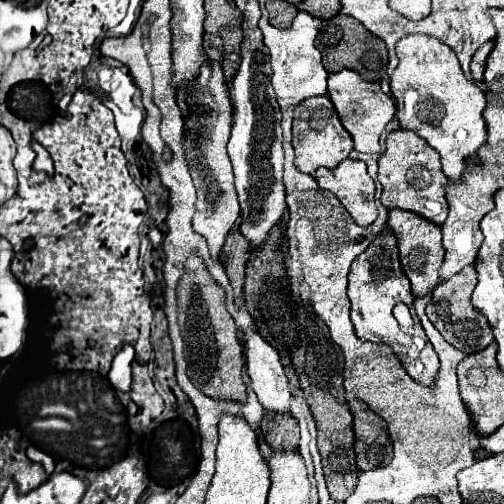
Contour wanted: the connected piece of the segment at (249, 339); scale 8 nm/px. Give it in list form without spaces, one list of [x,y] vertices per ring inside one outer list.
[[[252,327],[246,335],[246,371],[252,379],[252,389],[258,395],[264,411],[288,413],[290,411],[290,387],[278,353],[270,347]]]

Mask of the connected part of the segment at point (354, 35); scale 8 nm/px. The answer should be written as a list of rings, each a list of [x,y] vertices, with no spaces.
[[[336,15],[326,21],[326,27],[320,27],[316,35],[316,47],[322,53],[324,67],[328,73],[336,73],[340,69],[354,69],[366,81],[380,81],[386,75],[388,51],[382,39],[372,35],[360,21],[348,15]]]

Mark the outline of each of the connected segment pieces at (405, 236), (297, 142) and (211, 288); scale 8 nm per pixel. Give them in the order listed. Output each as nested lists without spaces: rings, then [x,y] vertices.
[[[390,209],[388,211],[388,227],[398,239],[398,251],[400,251],[400,263],[410,279],[414,297],[424,297],[440,283],[440,267],[444,261],[444,247],[442,247],[442,233],[436,223],[430,223],[428,219],[422,219],[420,215],[404,209]]]
[[[322,95],[322,97],[310,97],[294,109],[292,147],[296,151],[296,161],[294,161],[296,167],[302,173],[314,175],[314,171],[318,167],[336,169],[340,165],[340,161],[348,159],[350,151],[354,149],[354,143],[350,139],[350,133],[342,127],[340,119],[334,111],[334,105],[330,103],[330,99],[326,95]]]
[[[194,255],[194,259],[186,261],[186,275],[182,277],[182,283],[178,283],[178,323],[180,331],[184,337],[184,351],[186,351],[186,361],[188,361],[188,375],[192,383],[208,397],[212,399],[226,399],[226,401],[246,401],[246,385],[242,381],[242,365],[244,365],[244,355],[242,347],[236,337],[236,325],[226,311],[224,305],[224,289],[210,277],[206,271],[202,259]]]

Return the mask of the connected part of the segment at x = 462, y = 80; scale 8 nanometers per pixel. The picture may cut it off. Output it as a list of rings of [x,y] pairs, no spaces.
[[[420,33],[406,35],[398,41],[396,55],[400,63],[390,77],[390,89],[392,89],[392,97],[396,99],[396,117],[400,121],[400,127],[410,129],[418,133],[422,139],[426,139],[428,145],[434,147],[442,157],[444,175],[450,181],[456,181],[458,177],[462,177],[462,171],[466,169],[466,159],[474,157],[486,139],[486,125],[482,117],[482,111],[486,107],[484,91],[464,77],[456,53],[436,37],[420,35]]]

